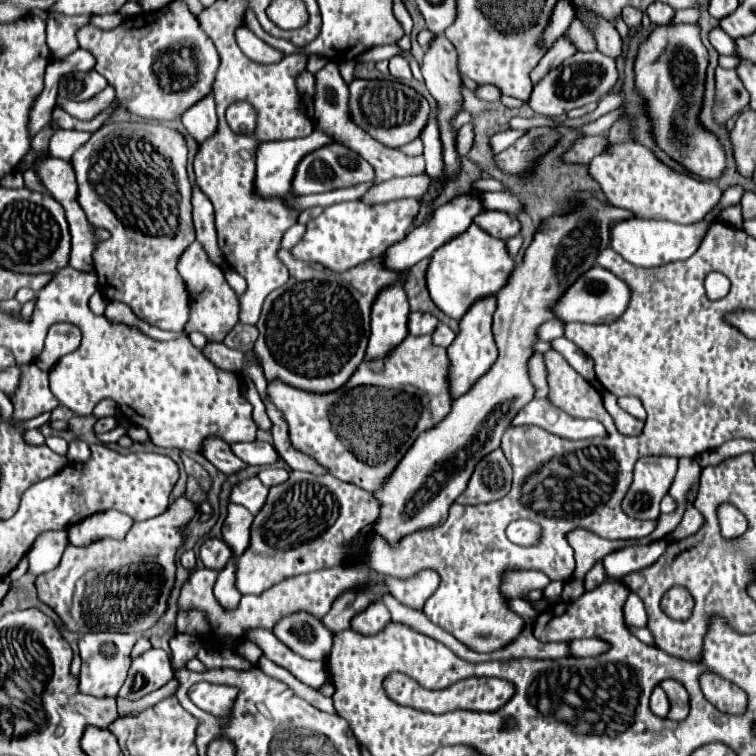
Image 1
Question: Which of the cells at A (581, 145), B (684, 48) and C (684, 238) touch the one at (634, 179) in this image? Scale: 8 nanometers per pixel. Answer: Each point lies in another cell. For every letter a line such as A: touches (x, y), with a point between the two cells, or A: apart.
A: touches (599, 154)
B: touches (698, 177)
C: touches (678, 222)

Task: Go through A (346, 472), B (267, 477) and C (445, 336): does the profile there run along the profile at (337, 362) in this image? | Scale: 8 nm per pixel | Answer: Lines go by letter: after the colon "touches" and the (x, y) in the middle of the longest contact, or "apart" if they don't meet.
A: touches (316, 392)
B: apart
C: apart

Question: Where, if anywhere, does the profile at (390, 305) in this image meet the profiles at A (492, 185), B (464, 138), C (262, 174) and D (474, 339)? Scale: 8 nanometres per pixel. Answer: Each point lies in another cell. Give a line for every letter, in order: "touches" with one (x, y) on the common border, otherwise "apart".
A: apart
B: apart
C: apart
D: apart

